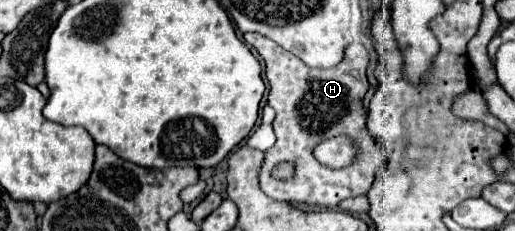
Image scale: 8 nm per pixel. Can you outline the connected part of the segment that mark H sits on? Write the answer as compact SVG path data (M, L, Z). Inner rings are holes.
M244 33L244 41L258 51L258 55L266 63L266 77L270 83L268 105L276 111L274 133L276 143L266 151L264 163L260 167L260 189L272 197L282 201L308 201L312 205L336 207L340 201L348 197L366 195L370 191L370 183L374 183L374 175L378 167L382 167L382 151L374 143L372 135L366 131L366 115L362 109L362 97L368 89L366 81L366 65L368 53L360 43L352 43L346 47L346 55L334 69L314 69L302 63L298 57L290 55L274 41L266 39L258 33ZM338 135L346 135L354 139L356 159L350 167L332 169L324 167L314 159L314 147L324 139L332 139ZM282 161L296 163L296 175L292 181L278 181L272 177L272 169Z

